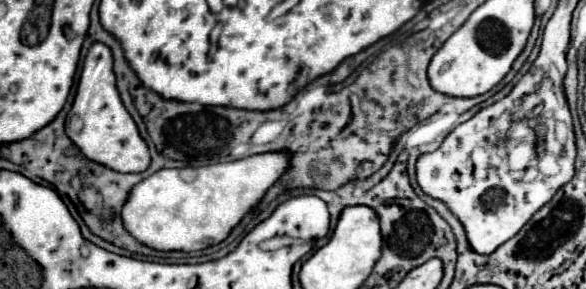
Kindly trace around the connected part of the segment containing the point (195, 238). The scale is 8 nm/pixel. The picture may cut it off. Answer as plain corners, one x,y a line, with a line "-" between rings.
275,151
195,169
161,169
131,189
131,197
121,213
125,229
137,241
157,251
199,251
217,245
259,205
289,165
291,153

